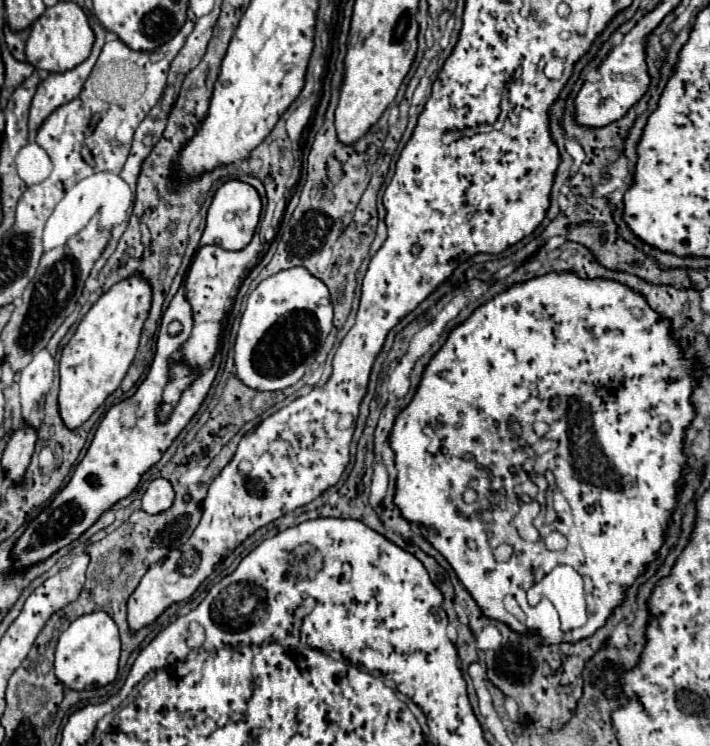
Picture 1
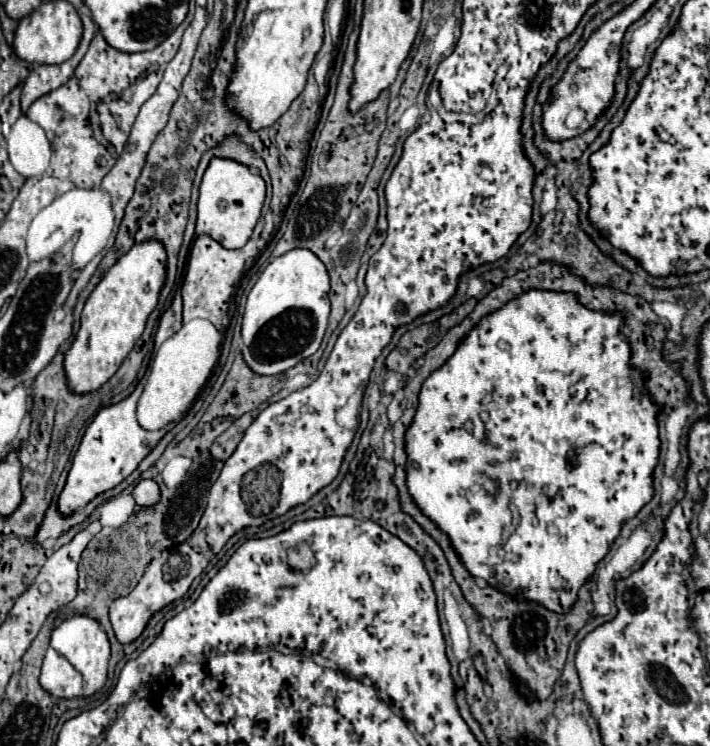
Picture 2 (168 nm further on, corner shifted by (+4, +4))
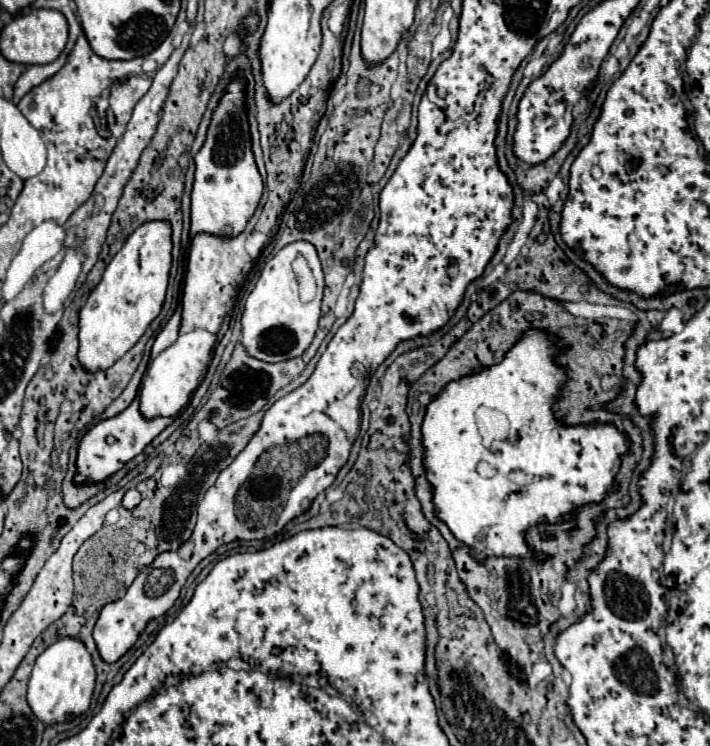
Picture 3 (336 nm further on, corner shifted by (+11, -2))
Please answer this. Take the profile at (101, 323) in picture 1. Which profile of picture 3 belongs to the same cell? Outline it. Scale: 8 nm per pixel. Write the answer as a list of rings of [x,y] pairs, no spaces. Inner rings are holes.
[[[164,222],[142,224],[128,236],[120,252],[106,266],[100,284],[90,292],[80,310],[78,362],[84,370],[100,372],[110,368],[138,342],[148,324],[160,314],[172,262],[170,234]]]

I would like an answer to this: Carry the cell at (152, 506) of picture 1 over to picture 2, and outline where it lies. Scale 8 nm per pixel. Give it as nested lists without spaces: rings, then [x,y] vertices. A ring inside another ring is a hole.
[[[139,480],[139,484],[133,488],[133,498],[139,506],[153,506],[161,498],[157,482],[155,480]]]

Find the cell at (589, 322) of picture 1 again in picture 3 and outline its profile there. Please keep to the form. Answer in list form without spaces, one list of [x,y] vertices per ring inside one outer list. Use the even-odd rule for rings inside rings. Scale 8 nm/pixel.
[[[530,328],[522,332],[516,344],[512,344],[498,364],[486,366],[480,372],[462,376],[448,382],[438,396],[426,406],[422,420],[422,448],[424,470],[432,484],[432,504],[438,520],[442,520],[450,532],[470,548],[478,562],[488,556],[506,556],[544,562],[550,556],[536,552],[526,542],[526,530],[540,524],[570,522],[574,512],[586,504],[600,504],[610,492],[618,490],[616,476],[622,466],[622,456],[630,454],[632,442],[626,432],[620,432],[614,424],[590,422],[568,426],[554,416],[554,402],[562,398],[562,388],[568,382],[568,368],[556,362],[560,348],[556,346],[560,336],[548,330]],[[480,460],[490,462],[498,472],[494,478],[484,480],[476,472]],[[520,470],[532,480],[518,482],[510,474]]]

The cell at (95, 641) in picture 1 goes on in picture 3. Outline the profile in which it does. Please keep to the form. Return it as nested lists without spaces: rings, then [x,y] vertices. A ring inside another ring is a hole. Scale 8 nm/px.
[[[58,638],[38,658],[28,682],[28,704],[38,720],[44,724],[64,722],[72,716],[80,716],[90,708],[96,670],[92,656],[80,638]]]

